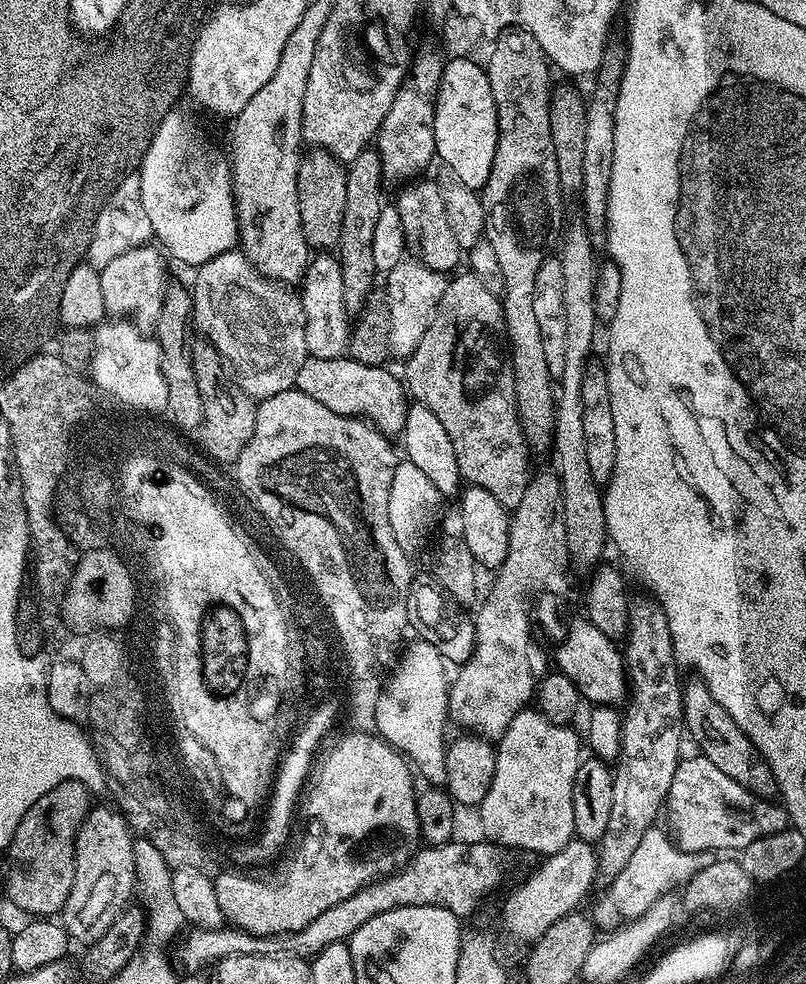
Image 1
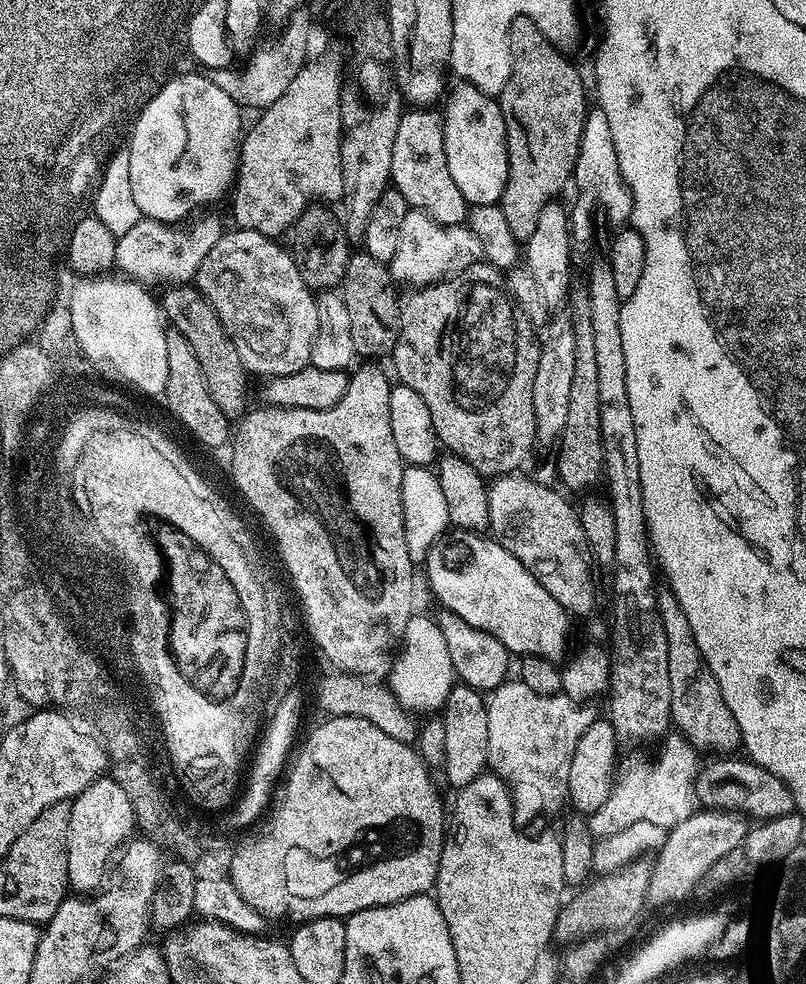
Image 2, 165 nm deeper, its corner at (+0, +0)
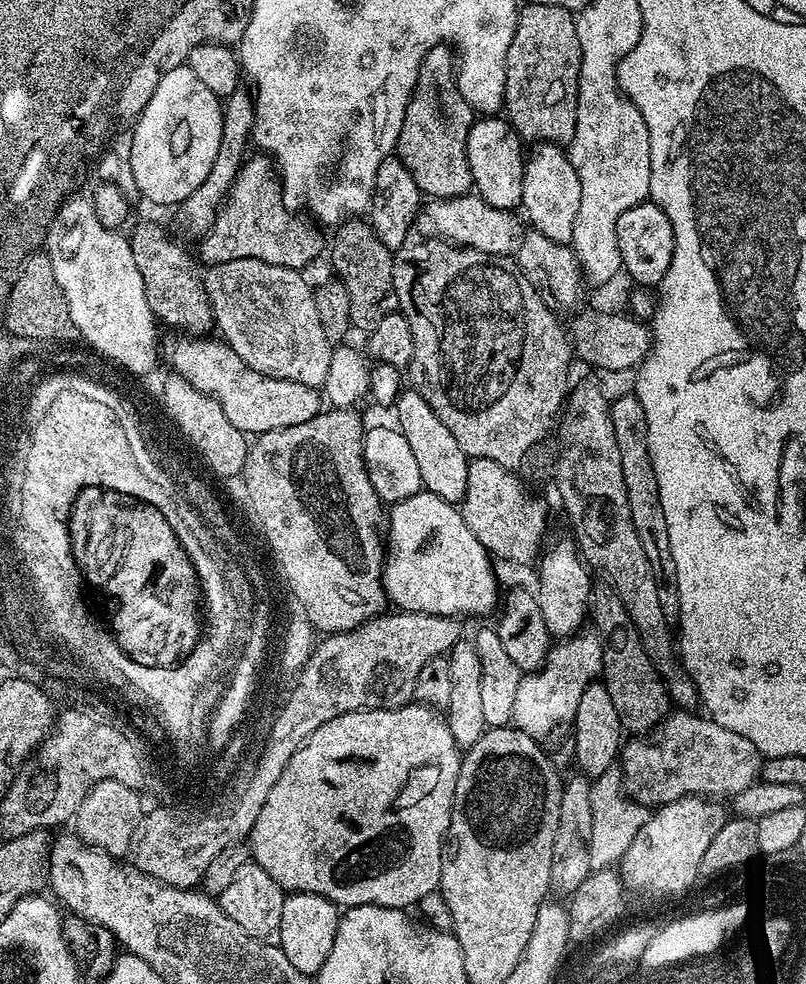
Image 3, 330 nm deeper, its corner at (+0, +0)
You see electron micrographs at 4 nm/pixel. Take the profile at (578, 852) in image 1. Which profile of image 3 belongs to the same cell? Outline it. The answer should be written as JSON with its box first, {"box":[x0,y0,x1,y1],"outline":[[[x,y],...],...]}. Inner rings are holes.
{"box":[620,710,762,808],"outline":[[[688,710],[673,711],[659,727],[662,741],[644,742],[642,740],[645,739],[634,738],[630,744],[623,745],[620,752],[622,788],[635,803],[656,808],[686,796],[733,798],[760,780],[762,757],[754,742],[750,742],[750,738],[742,738],[742,734],[734,734],[734,730],[726,730],[726,726],[714,722],[707,715],[696,715],[700,714]]]}

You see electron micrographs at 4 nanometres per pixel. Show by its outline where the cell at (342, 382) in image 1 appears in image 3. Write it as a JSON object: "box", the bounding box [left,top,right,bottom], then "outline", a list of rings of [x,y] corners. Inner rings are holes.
{"box":[162,334,322,434],"outline":[[[180,334],[175,338],[177,340],[170,341],[165,348],[164,345],[162,348],[163,355],[164,352],[168,355],[168,364],[172,367],[169,369],[175,375],[186,378],[186,382],[190,382],[190,386],[194,386],[202,394],[213,396],[222,406],[222,414],[226,414],[226,418],[230,418],[230,422],[234,422],[234,426],[240,432],[259,434],[270,430],[282,430],[286,426],[298,426],[301,422],[310,422],[310,418],[314,418],[322,411],[320,388],[311,388],[302,382],[267,376],[246,366],[246,362],[242,362],[242,358],[238,358],[238,354],[234,354],[234,350],[229,344],[225,344],[223,339],[193,338],[187,334]]]}

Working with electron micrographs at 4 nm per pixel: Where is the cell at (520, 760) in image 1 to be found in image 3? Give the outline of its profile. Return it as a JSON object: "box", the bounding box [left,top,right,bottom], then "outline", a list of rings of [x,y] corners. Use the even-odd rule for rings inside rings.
{"box":[512,630,604,742],"outline":[[[580,630],[567,639],[553,643],[544,665],[537,672],[521,675],[518,682],[518,698],[514,698],[512,724],[537,742],[559,728],[568,728],[573,723],[578,702],[589,684],[599,681],[604,671],[604,651],[595,631]]]}

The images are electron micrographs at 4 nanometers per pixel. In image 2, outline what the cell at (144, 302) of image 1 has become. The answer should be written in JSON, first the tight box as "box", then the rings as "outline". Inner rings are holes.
{"box":[115,216,226,286],"outline":[[[204,216],[201,220],[190,223],[173,227],[171,223],[147,218],[137,219],[125,232],[119,233],[115,267],[122,268],[127,277],[145,286],[166,286],[170,283],[177,285],[191,281],[202,262],[206,262],[206,254],[214,250],[214,244],[224,235],[226,225],[216,216]]]}

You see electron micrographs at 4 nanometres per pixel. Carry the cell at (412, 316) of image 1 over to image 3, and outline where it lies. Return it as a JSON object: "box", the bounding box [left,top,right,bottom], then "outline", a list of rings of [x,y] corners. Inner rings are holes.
{"box":[426,194,521,256],"outline":[[[469,194],[445,200],[429,199],[426,204],[426,216],[427,212],[428,220],[432,223],[431,231],[437,237],[458,244],[461,248],[473,248],[495,256],[512,256],[520,247],[521,217],[516,217],[515,211],[490,206],[481,196]]]}

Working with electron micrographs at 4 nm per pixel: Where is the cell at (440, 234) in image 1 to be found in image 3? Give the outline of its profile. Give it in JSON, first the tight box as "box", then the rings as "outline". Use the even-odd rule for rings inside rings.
{"box":[394,42,474,200],"outline":[[[441,42],[425,51],[394,149],[406,170],[410,170],[410,178],[414,178],[420,193],[433,200],[467,196],[473,191],[466,140],[472,129],[474,108],[464,101],[465,93],[462,88],[460,93],[456,85],[458,68],[456,72],[456,60],[448,48],[451,47]]]}

